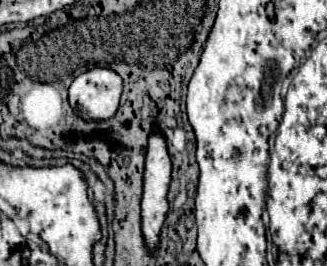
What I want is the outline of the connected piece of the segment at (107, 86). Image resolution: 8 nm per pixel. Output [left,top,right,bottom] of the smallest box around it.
[68,67,122,121]

